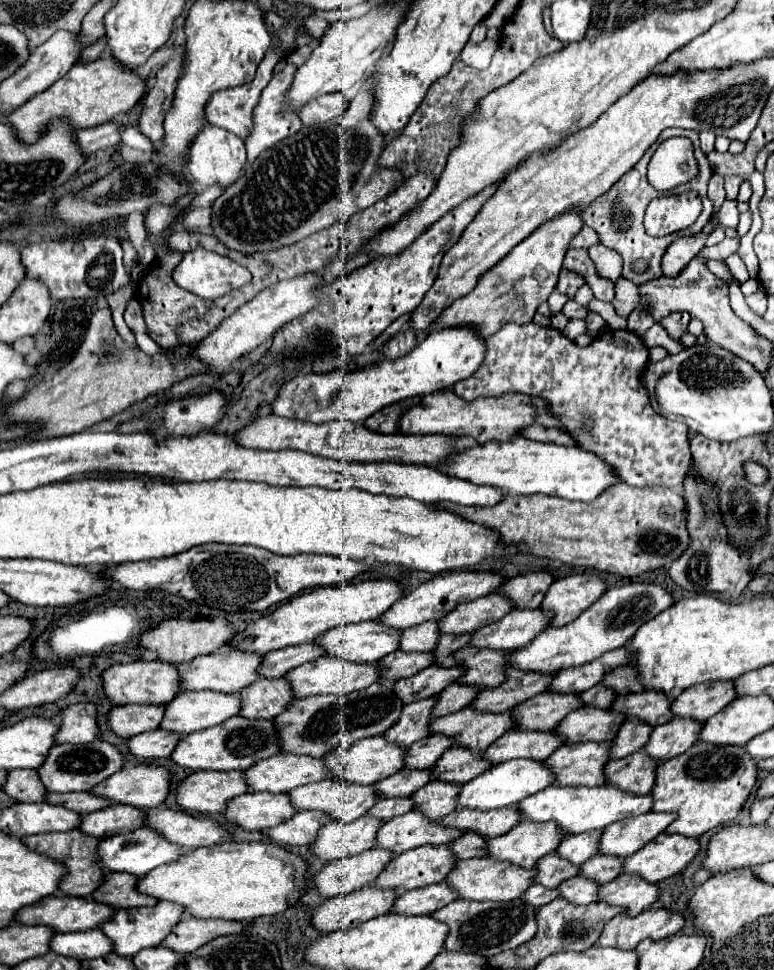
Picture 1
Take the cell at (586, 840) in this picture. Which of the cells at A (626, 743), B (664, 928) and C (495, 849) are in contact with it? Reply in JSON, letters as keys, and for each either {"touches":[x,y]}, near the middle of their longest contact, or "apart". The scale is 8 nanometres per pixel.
{"A":"apart","B":"apart","C":{"touches":[559,843]}}

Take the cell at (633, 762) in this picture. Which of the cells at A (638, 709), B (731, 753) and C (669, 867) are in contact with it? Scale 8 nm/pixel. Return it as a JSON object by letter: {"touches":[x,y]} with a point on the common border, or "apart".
{"A":"apart","B":{"touches":[654,778]},"C":"apart"}

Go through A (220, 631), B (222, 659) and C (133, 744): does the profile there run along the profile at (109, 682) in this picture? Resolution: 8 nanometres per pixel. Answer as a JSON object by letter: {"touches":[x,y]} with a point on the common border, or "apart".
{"A":{"touches":[166,661]},"B":{"touches":[177,677]},"C":"apart"}

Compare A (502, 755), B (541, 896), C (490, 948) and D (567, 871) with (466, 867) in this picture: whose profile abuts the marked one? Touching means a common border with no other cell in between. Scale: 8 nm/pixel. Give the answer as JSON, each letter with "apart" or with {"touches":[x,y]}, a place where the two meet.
{"A":"apart","B":{"touches":[525,890]},"C":{"touches":[487,900]},"D":{"touches":[534,875]}}

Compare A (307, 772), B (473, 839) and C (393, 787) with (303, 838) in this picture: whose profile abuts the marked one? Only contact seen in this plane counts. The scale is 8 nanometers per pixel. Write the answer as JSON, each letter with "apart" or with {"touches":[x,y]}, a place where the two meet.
{"A":"apart","B":"apart","C":"apart"}

